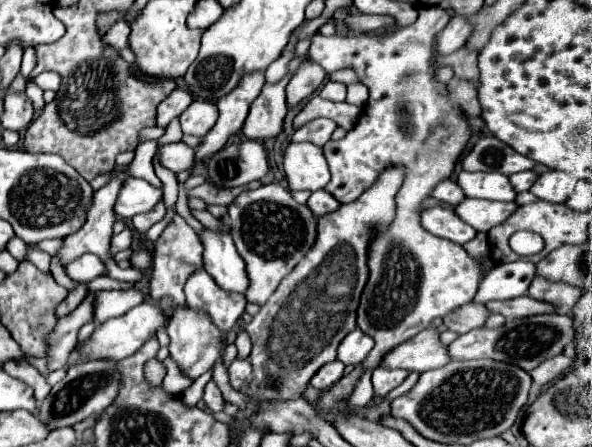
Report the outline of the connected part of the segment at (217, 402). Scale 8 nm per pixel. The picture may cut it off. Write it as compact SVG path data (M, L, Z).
M210 380L204 388L204 400L206 400L206 406L212 410L212 412L222 412L224 410L224 398L222 398L222 392L218 390L216 382Z

